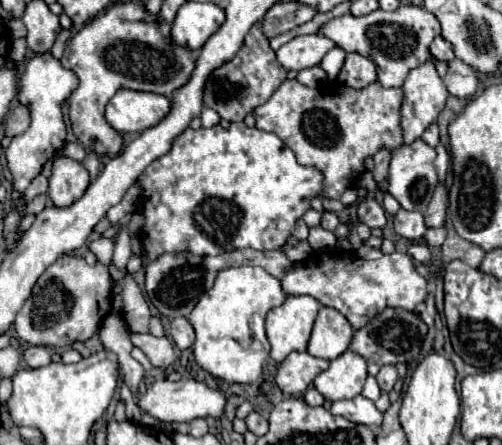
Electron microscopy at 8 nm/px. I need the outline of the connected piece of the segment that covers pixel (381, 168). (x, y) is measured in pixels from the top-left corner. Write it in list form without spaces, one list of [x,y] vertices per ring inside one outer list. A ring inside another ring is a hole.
[[[380,148],[374,154],[374,162],[376,162],[376,170],[374,170],[374,178],[376,182],[382,182],[388,176],[388,166],[390,166],[390,150],[388,148]]]

